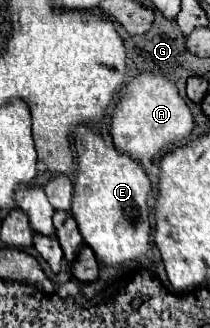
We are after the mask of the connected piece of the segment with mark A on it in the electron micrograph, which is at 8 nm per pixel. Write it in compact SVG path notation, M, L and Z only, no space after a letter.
M141 72L123 86L111 114L111 136L115 148L127 152L135 160L157 158L185 140L193 130L193 116L187 102L179 96L177 86L161 74Z

